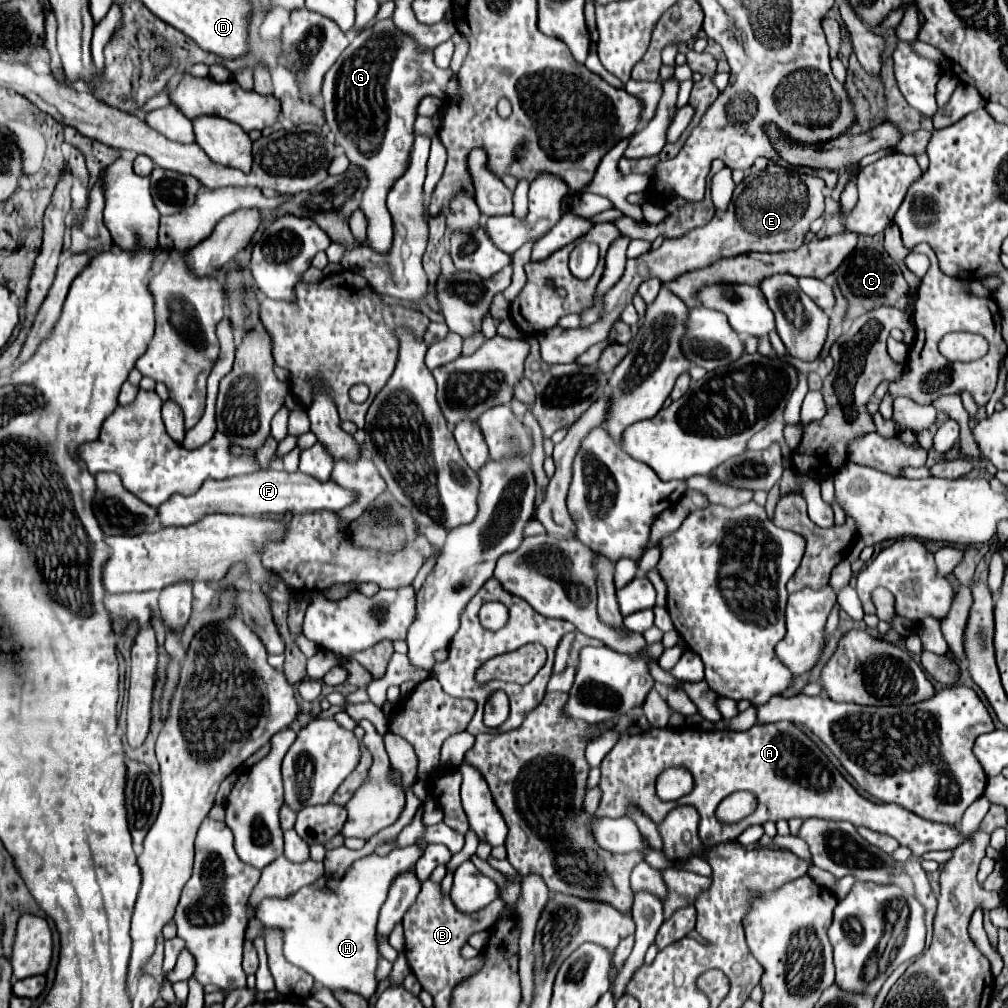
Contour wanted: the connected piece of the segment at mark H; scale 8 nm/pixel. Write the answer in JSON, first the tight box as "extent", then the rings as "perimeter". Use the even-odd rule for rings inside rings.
{"extent":[256,844,424,998],"perimeter":[[[418,844],[406,846],[406,848],[396,848],[394,852],[390,852],[386,856],[370,854],[366,858],[356,860],[348,868],[348,872],[342,880],[320,878],[316,884],[300,888],[296,894],[292,894],[284,900],[274,900],[274,898],[262,900],[262,904],[258,906],[256,918],[262,920],[266,926],[278,926],[284,930],[284,956],[288,958],[288,962],[304,968],[314,978],[314,982],[318,982],[330,990],[348,990],[348,992],[360,994],[364,998],[372,998],[378,988],[378,980],[374,980],[374,972],[378,968],[378,956],[380,956],[378,946],[376,946],[376,922],[378,922],[380,906],[384,904],[384,900],[388,896],[392,878],[400,870],[410,868],[410,864],[416,864],[422,854],[424,854],[424,848],[420,848]]]}

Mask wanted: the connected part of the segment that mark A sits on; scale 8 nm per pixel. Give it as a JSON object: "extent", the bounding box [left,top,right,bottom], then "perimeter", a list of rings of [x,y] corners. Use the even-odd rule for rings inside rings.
{"extent":[596,720,966,856],"perimeter":[[[786,720],[774,724],[754,724],[746,732],[734,730],[698,730],[690,726],[644,730],[642,734],[622,734],[614,748],[600,764],[602,778],[598,788],[602,792],[596,816],[626,816],[630,806],[640,808],[652,822],[660,824],[666,814],[682,804],[694,806],[700,814],[698,836],[702,844],[734,842],[748,826],[764,824],[766,820],[790,818],[822,818],[848,820],[856,828],[866,826],[874,832],[896,838],[908,846],[912,854],[922,856],[930,850],[952,850],[966,838],[960,836],[958,826],[938,824],[910,814],[896,804],[876,804],[862,798],[850,782],[832,766],[828,756],[810,740],[796,724]],[[670,766],[684,766],[696,780],[696,790],[674,802],[664,802],[656,794],[656,778]],[[736,790],[750,790],[758,798],[758,808],[742,818],[738,824],[724,824],[716,818],[718,804]]]}

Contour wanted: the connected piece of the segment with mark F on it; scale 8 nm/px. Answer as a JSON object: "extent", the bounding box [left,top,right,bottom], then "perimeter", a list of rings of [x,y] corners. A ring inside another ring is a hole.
{"extent":[160,470,356,526],"perimeter":[[[258,470],[250,476],[234,476],[226,480],[206,480],[198,492],[190,496],[174,494],[170,500],[166,500],[160,508],[160,524],[162,526],[188,526],[198,522],[202,516],[208,516],[210,512],[226,512],[236,516],[260,516],[264,512],[282,512],[290,510],[292,514],[302,512],[314,512],[314,510],[330,510],[336,512],[344,506],[348,506],[352,500],[356,500],[356,494],[328,482],[318,482],[312,476],[306,476],[302,472],[288,474],[284,470]]]}

